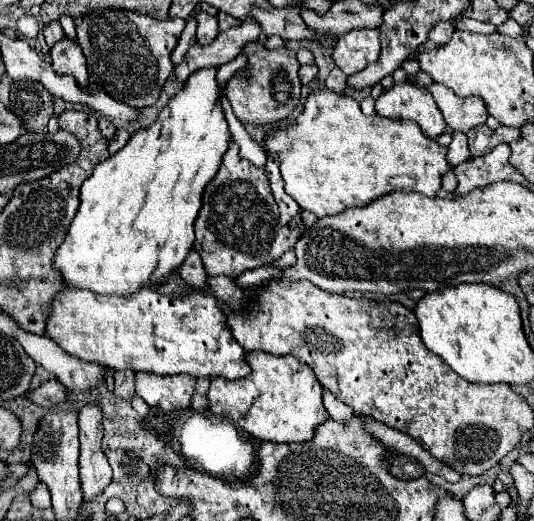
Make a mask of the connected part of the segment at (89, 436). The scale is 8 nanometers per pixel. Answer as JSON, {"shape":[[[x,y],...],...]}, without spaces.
{"shape":[[[84,406],[80,424],[80,484],[84,502],[94,502],[112,480],[112,468],[100,448],[102,412],[96,406]]]}

